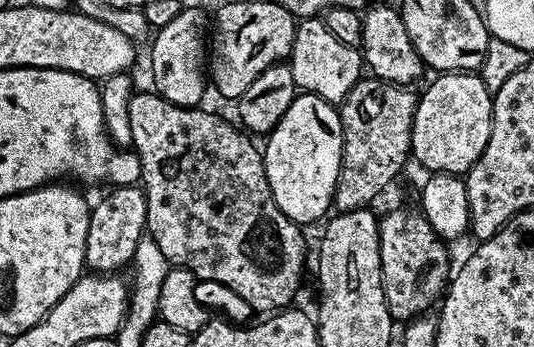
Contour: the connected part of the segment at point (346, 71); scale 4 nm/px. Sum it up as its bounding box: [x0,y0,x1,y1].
[288,17,364,105]

